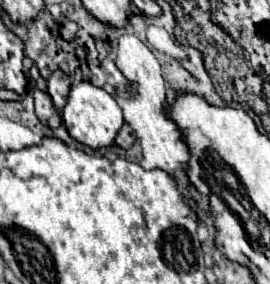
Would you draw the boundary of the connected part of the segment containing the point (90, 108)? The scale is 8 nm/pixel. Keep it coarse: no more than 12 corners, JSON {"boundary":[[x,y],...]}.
{"boundary":[[91,82],[71,86],[63,122],[97,150],[123,126],[119,104]]}

